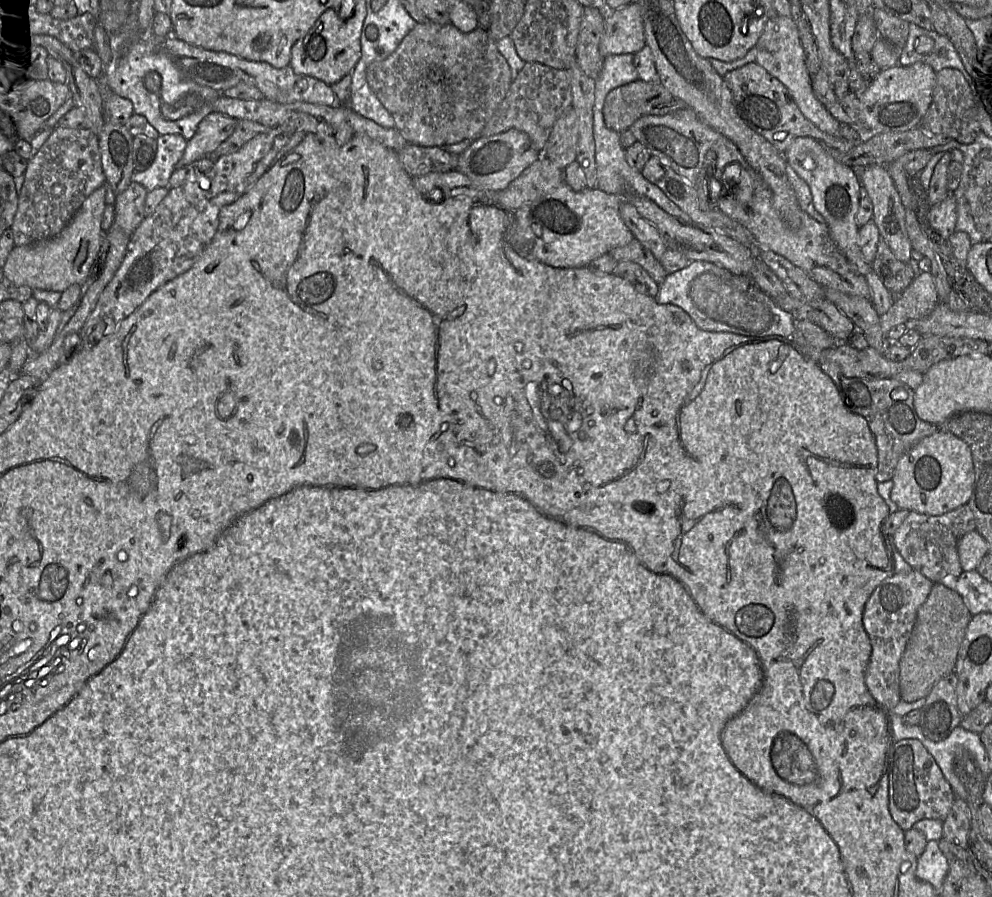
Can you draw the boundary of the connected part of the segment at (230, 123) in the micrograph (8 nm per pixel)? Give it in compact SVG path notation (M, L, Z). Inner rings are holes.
M212 112L198 125L195 135L187 141L182 158L176 164L181 169L195 161L211 157L218 146L235 130L238 120Z

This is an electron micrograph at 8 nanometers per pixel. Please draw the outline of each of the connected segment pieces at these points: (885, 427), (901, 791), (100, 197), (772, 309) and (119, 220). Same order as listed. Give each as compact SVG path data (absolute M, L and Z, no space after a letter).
M821 355L817 364L833 380L846 407L867 420L878 451L878 482L892 480L900 457L920 440L939 430L939 426L918 416L914 407L915 391L906 383L894 378L847 377L838 364L828 358L821 358Z
M918 739L894 742L889 767L889 812L898 826L907 831L922 819L944 821L955 795L933 756Z
M105 185L92 192L67 226L54 237L15 246L3 267L4 277L16 285L63 292L73 284L87 285L98 260L105 233L101 228L106 201Z
M690 261L685 268L667 274L654 299L658 304L680 307L705 331L731 332L751 337L779 335L790 338L795 328L794 316L760 290L749 275L736 275L706 261Z
M131 181L124 192L116 195L113 223L129 235L132 235L146 217L144 203L147 193L143 185Z

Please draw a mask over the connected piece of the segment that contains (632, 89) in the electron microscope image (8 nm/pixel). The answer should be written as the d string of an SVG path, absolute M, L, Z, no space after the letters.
M636 80L617 87L607 94L603 106L603 119L608 129L621 134L622 132L629 130L642 116L661 116L685 108L688 108L686 103L671 94L660 83L648 83L642 80Z

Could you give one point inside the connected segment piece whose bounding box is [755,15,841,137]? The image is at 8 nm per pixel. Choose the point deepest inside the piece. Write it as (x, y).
(779, 51)

